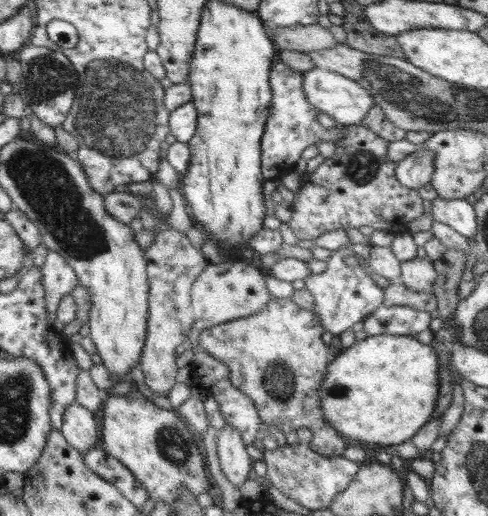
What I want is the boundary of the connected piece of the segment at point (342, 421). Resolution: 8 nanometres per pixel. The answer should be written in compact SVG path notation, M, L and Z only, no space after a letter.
M369 336L343 349L330 364L319 387L322 416L350 443L395 446L411 440L432 418L439 390L437 353L415 337Z

